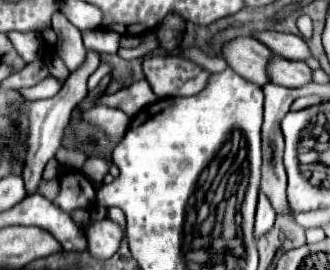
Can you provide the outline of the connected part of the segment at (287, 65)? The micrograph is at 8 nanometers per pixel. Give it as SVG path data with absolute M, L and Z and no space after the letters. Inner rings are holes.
M280 56L270 58L268 62L268 80L278 86L288 86L288 88L298 88L310 82L312 70L304 62L296 60L286 60Z

